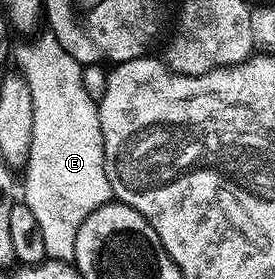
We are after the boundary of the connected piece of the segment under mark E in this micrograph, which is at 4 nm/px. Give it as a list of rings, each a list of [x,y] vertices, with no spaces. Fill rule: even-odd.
[[[48,31],[42,33],[42,37],[34,36],[32,38],[34,41],[31,42],[30,45],[23,46],[17,53],[17,61],[21,64],[21,66],[19,66],[19,72],[21,76],[24,77],[27,87],[31,89],[31,107],[35,115],[35,127],[31,127],[31,151],[29,152],[29,162],[23,167],[23,174],[25,173],[25,197],[23,197],[23,204],[27,207],[31,207],[31,212],[35,215],[36,222],[39,223],[39,231],[43,233],[46,258],[55,261],[72,262],[73,252],[75,251],[75,235],[83,219],[91,211],[97,209],[98,206],[108,205],[110,201],[114,200],[114,196],[111,191],[111,183],[107,183],[107,177],[105,175],[105,164],[103,163],[103,131],[99,123],[99,111],[97,110],[98,102],[93,100],[90,95],[87,95],[86,88],[83,85],[83,66],[81,62],[76,61],[76,59],[61,46],[59,39],[55,39],[53,33]]]

